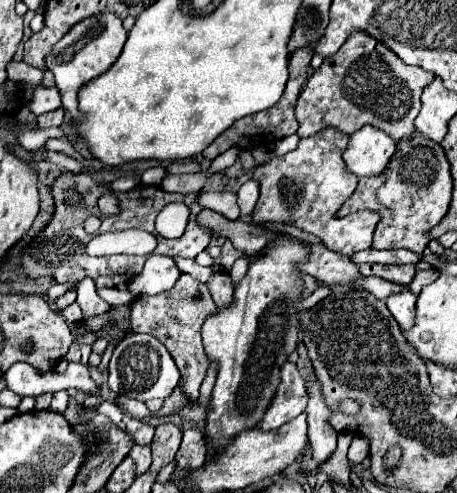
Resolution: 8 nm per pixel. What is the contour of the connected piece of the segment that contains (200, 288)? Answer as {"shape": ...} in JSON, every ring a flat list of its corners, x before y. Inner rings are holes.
{"shape":[[182,274,172,290,166,294,156,296,138,296,132,302,132,332,148,332,156,336,172,354,180,374,182,374,182,390,196,400,198,388,206,376,210,360,206,360,206,352,200,338,200,328,206,320,206,316,212,316,216,312,216,304,204,284,200,284,196,278]]}

